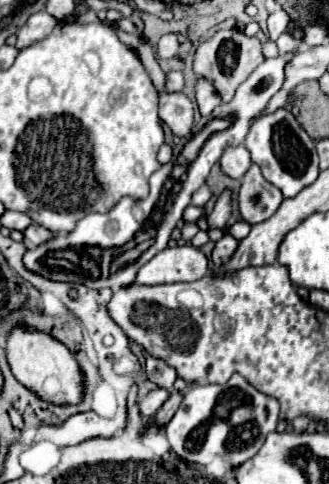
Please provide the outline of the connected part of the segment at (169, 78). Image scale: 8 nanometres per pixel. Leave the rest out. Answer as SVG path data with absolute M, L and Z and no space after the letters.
M170 71L166 75L166 91L182 91L182 87L184 87L182 71Z

